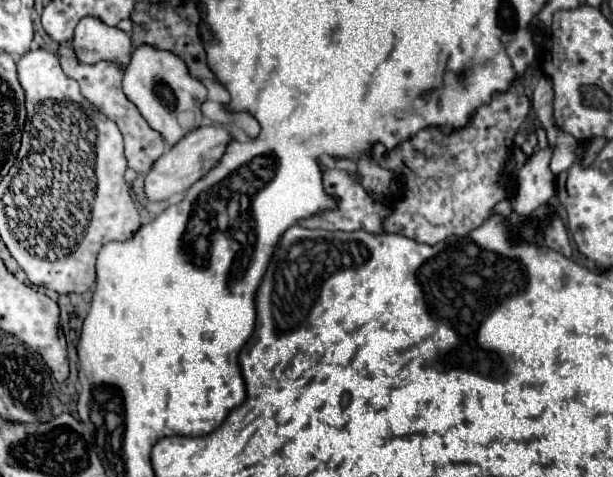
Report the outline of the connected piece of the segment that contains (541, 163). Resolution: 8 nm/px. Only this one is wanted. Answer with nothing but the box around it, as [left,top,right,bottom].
[513,148,555,216]

